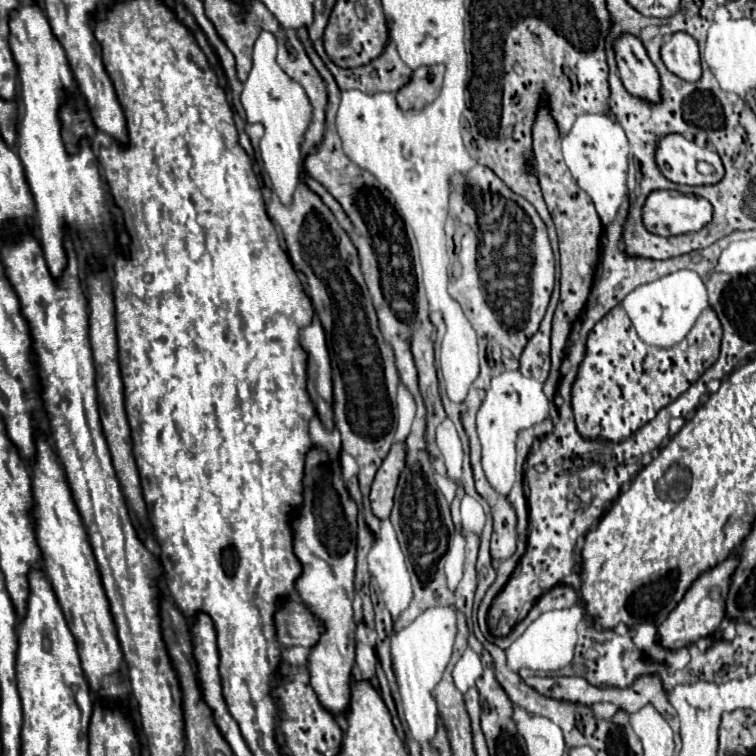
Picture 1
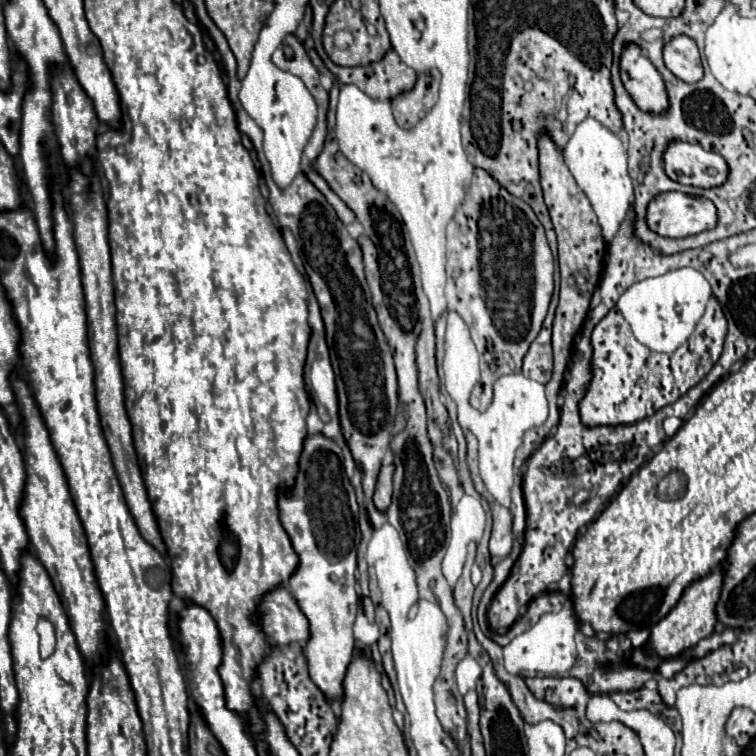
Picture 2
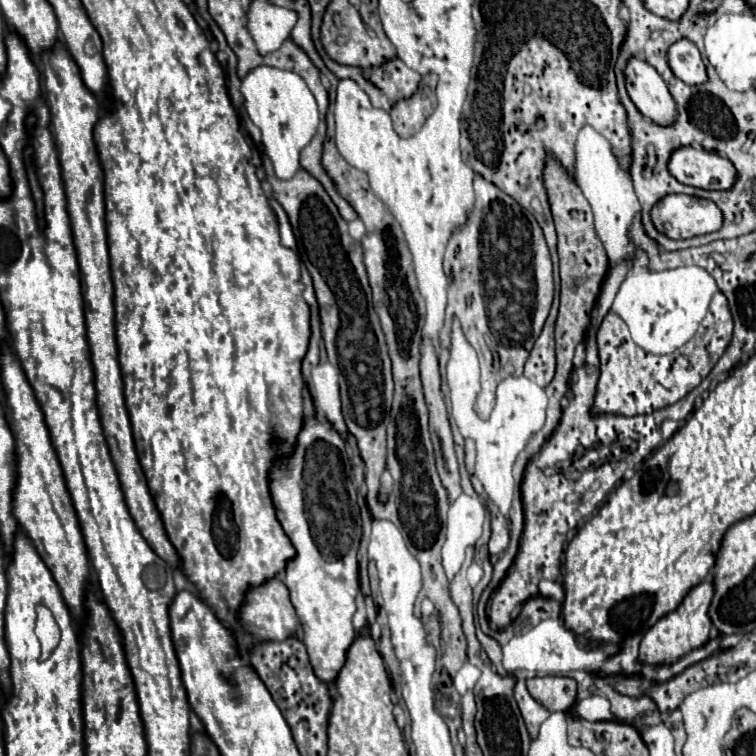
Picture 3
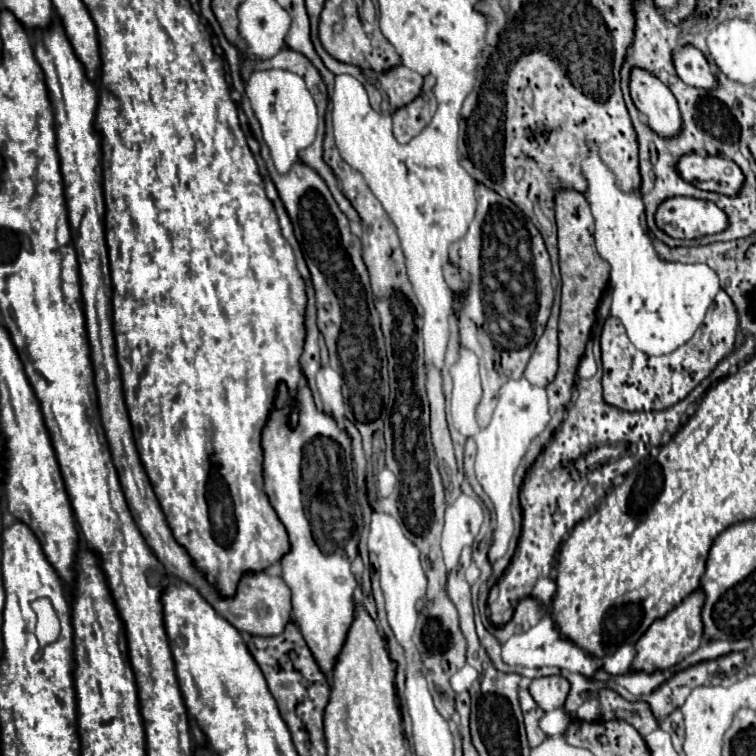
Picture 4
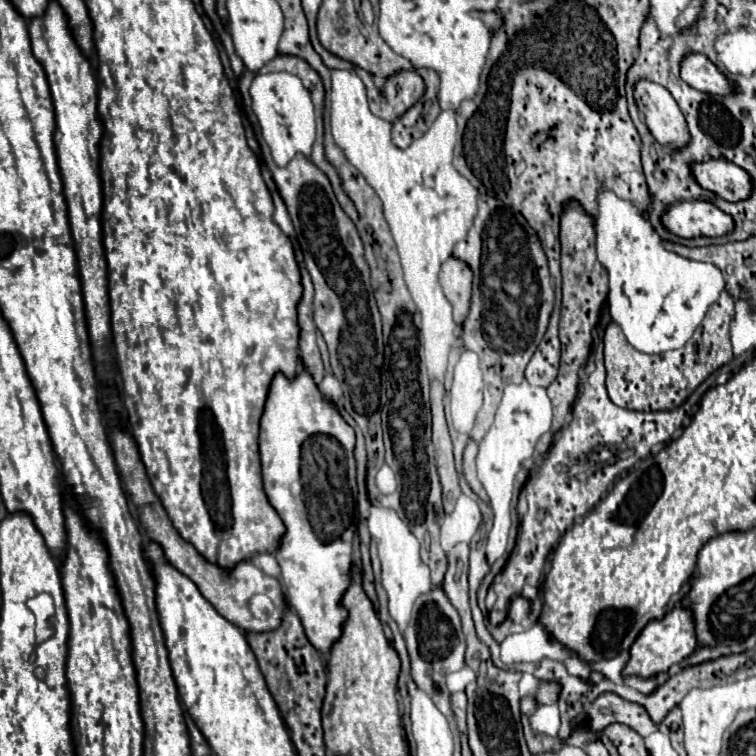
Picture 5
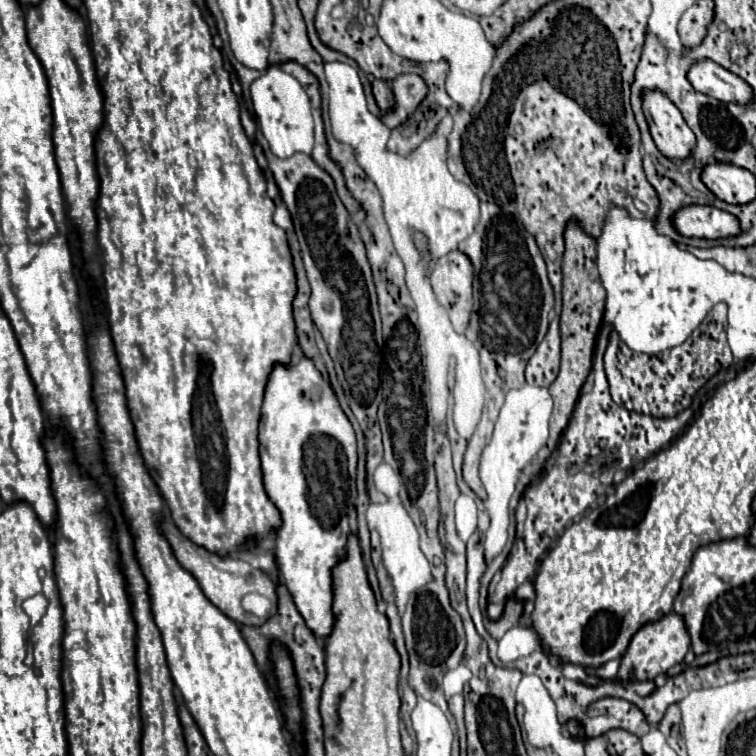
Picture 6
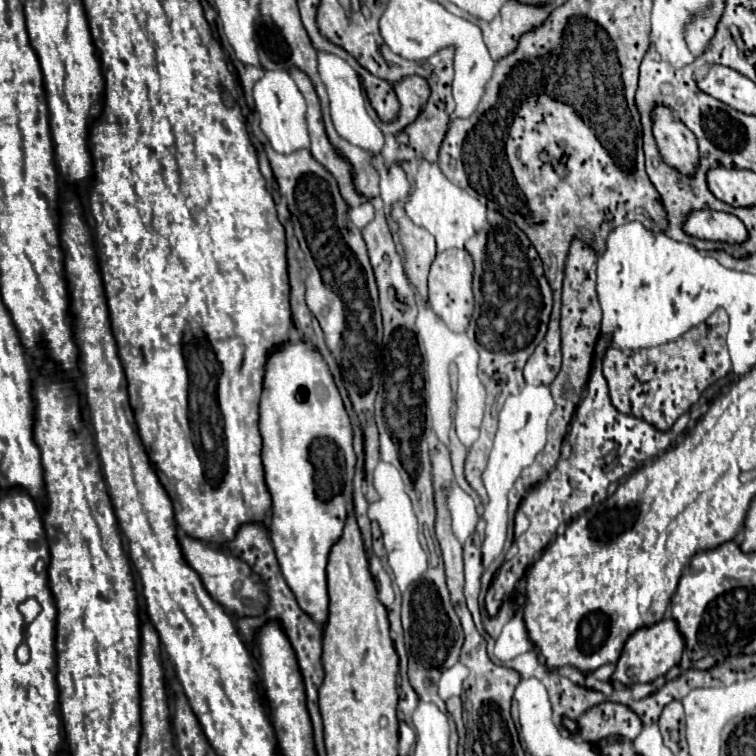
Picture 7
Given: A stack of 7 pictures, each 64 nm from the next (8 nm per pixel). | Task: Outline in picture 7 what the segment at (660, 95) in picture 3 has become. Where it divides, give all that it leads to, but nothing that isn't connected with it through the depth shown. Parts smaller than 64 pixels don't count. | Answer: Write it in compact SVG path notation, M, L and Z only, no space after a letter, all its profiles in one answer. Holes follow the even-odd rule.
M656 104L652 110L652 134L668 166L688 176L696 170L698 160L696 136L664 104Z

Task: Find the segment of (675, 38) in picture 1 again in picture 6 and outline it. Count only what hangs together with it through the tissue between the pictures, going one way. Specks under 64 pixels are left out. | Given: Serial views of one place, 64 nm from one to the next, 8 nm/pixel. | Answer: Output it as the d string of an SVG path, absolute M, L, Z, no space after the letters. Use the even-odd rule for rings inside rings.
M708 58L694 62L690 66L686 78L694 86L694 90L708 94L722 102L744 104L752 98L752 90L748 88L748 84L742 78L724 70L722 66L718 66L716 62L712 62Z

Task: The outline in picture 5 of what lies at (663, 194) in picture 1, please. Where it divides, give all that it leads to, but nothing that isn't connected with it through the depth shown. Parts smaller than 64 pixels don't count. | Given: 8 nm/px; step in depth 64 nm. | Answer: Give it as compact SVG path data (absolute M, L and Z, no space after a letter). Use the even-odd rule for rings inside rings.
M680 200L668 206L662 214L662 224L668 232L680 238L722 236L732 232L732 218L704 200Z

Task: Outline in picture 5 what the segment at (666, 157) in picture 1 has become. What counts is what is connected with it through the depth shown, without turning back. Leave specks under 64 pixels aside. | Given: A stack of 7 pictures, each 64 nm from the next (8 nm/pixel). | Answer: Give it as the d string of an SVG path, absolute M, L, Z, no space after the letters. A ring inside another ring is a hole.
M724 158L692 162L690 172L704 190L710 190L724 200L736 202L750 196L750 176L734 162Z

